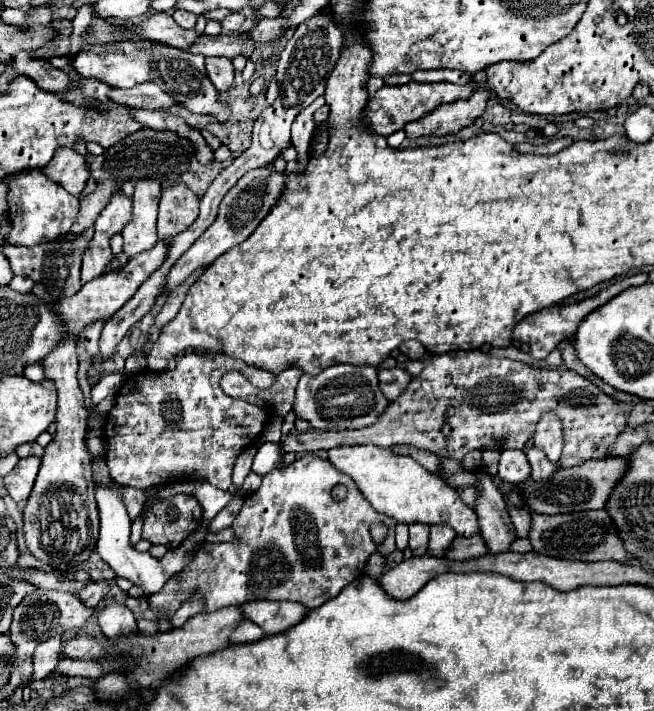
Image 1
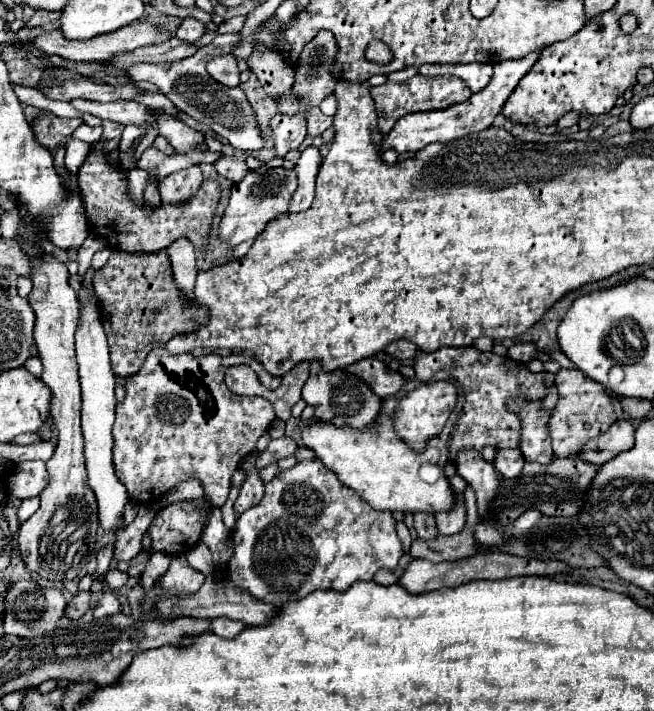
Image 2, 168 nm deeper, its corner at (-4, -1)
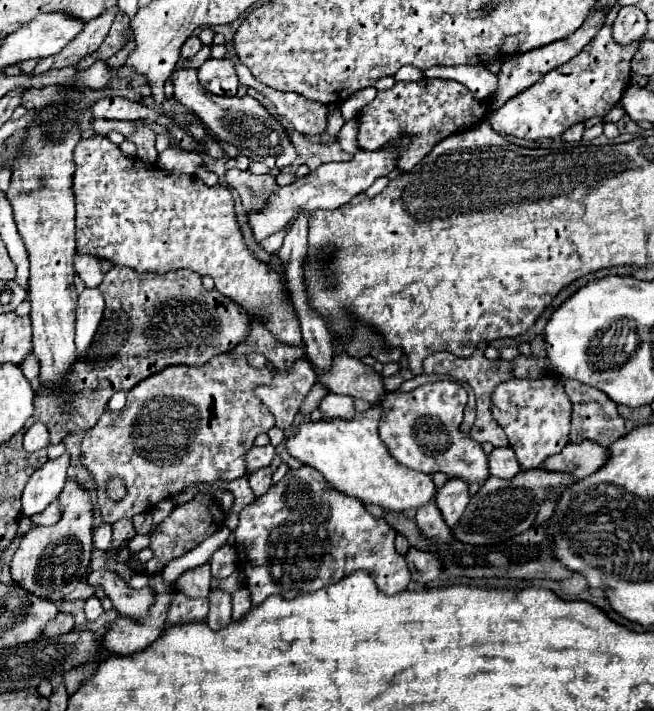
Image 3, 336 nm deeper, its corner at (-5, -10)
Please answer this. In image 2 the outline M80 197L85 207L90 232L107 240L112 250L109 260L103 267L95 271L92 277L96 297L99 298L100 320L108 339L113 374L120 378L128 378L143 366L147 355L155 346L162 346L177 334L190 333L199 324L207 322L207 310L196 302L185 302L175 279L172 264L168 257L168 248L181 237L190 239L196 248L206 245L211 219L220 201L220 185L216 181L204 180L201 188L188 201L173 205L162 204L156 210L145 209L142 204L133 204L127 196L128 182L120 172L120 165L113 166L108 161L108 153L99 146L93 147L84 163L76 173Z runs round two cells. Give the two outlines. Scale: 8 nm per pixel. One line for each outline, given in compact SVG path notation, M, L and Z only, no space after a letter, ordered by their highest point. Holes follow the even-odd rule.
M99 146L89 152L76 177L90 232L107 240L110 249L143 253L167 251L181 237L190 239L196 248L206 245L211 219L220 201L220 185L216 181L204 180L197 194L184 203L176 206L162 204L156 210L148 210L129 199L128 182L120 172L120 165L113 166L108 161L108 153Z
M111 250L109 260L95 271L92 283L99 298L100 320L108 339L113 374L128 378L141 369L155 346L206 323L207 310L194 301L182 300L166 250L155 253Z

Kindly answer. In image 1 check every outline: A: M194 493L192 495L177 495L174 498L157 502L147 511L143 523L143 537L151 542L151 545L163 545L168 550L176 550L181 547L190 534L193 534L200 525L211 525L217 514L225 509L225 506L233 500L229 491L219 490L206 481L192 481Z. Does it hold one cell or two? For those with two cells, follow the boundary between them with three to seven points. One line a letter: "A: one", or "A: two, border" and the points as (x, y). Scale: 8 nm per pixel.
A: two, border (192, 494), (200, 506), (203, 523)

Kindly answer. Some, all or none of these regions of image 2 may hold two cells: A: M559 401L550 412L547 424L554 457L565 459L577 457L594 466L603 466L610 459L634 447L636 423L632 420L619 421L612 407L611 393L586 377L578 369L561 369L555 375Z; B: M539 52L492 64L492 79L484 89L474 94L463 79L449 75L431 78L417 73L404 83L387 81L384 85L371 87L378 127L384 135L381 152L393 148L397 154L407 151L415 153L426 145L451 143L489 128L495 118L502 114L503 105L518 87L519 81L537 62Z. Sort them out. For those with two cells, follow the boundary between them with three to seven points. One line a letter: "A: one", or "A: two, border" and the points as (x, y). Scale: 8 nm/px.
A: two, border (618, 420), (595, 438), (590, 439), (580, 449), (578, 455)
B: two, border (471, 93), (464, 101), (454, 102), (444, 108), (405, 114), (384, 135)

